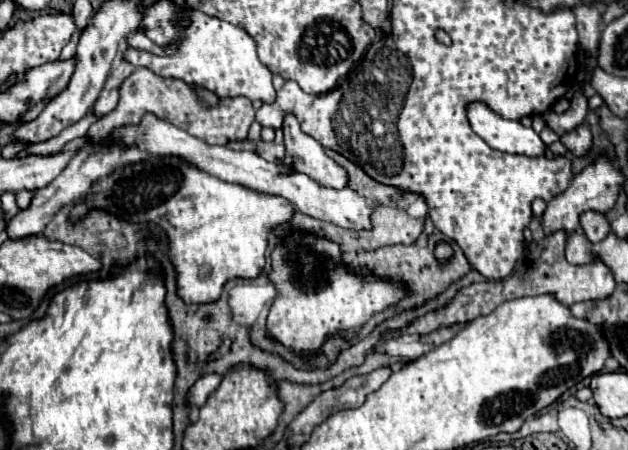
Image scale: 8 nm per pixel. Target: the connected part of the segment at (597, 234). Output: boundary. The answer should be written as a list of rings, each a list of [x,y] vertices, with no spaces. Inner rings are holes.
[[[596,211],[584,213],[584,217],[580,217],[580,225],[592,243],[602,241],[610,233],[610,223],[602,213],[596,213]]]

